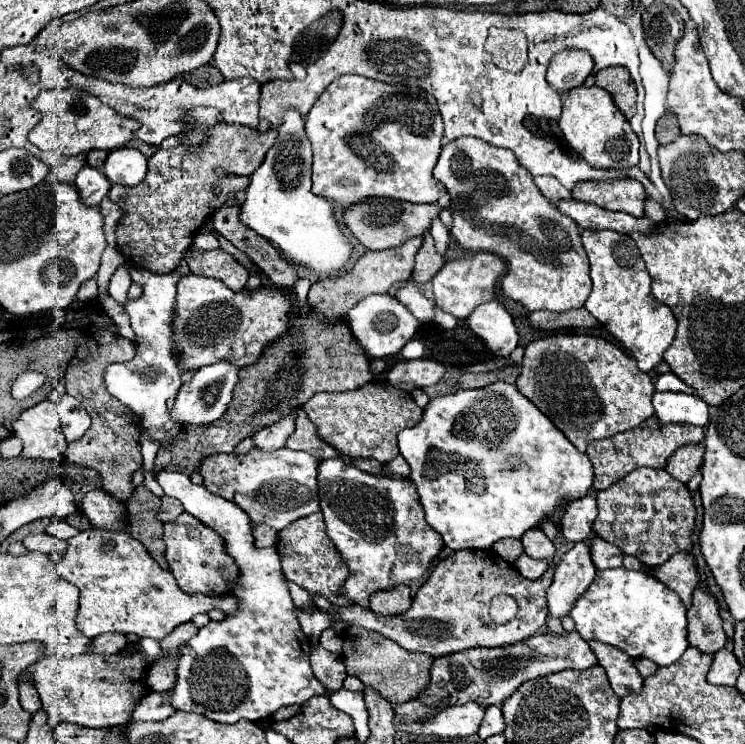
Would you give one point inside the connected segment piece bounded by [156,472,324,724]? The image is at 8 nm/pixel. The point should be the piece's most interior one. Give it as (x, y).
(247, 666)

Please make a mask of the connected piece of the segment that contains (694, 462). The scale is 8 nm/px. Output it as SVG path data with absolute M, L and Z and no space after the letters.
M702 444L678 448L676 454L668 460L666 472L668 472L670 476L678 478L680 482L688 482L688 480L696 474L698 466L702 464L702 454L704 454Z

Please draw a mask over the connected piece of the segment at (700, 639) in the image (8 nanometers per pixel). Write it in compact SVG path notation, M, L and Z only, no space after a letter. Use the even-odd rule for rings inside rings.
M696 566L698 570L698 584L692 596L692 606L686 614L688 618L688 642L690 646L696 646L700 652L716 654L720 648L726 646L726 634L722 630L722 618L718 614L720 606L714 594L706 592L706 574Z

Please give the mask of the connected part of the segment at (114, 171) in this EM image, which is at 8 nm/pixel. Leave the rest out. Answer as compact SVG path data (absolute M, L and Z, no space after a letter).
M116 148L108 154L102 172L112 184L140 184L146 176L146 156L136 148Z

